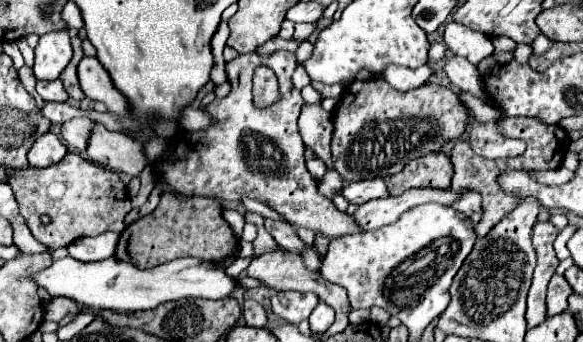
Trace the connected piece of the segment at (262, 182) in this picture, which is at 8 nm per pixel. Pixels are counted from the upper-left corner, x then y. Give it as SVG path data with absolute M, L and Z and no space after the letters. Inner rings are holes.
M275 51L271 55L247 53L227 61L231 93L225 99L214 99L207 107L219 123L213 129L183 135L181 143L187 143L189 151L173 151L169 145L163 159L155 165L155 171L175 193L219 197L223 201L239 201L247 195L269 205L293 227L323 233L327 239L359 233L363 229L355 225L355 217L339 211L329 197L321 195L317 181L305 167L305 145L297 129L301 109L293 109L291 95L291 75L295 67L297 61L291 51ZM259 63L266 63L279 77L281 101L271 109L259 109L253 105L253 69Z

